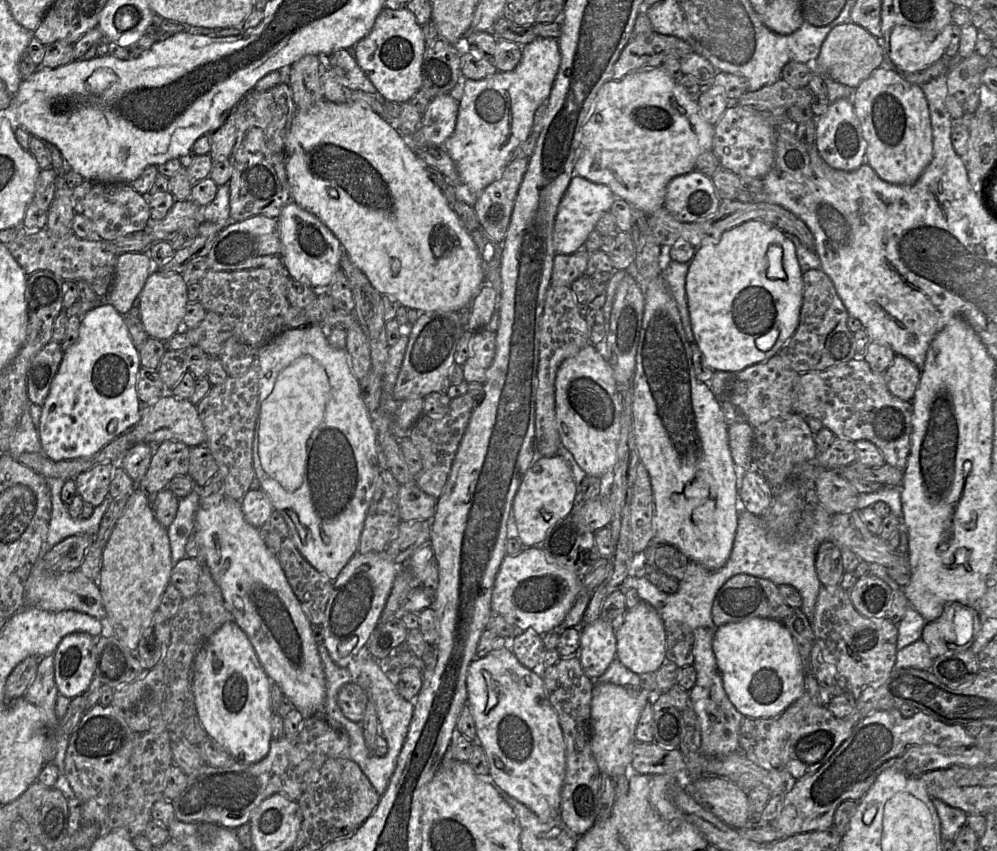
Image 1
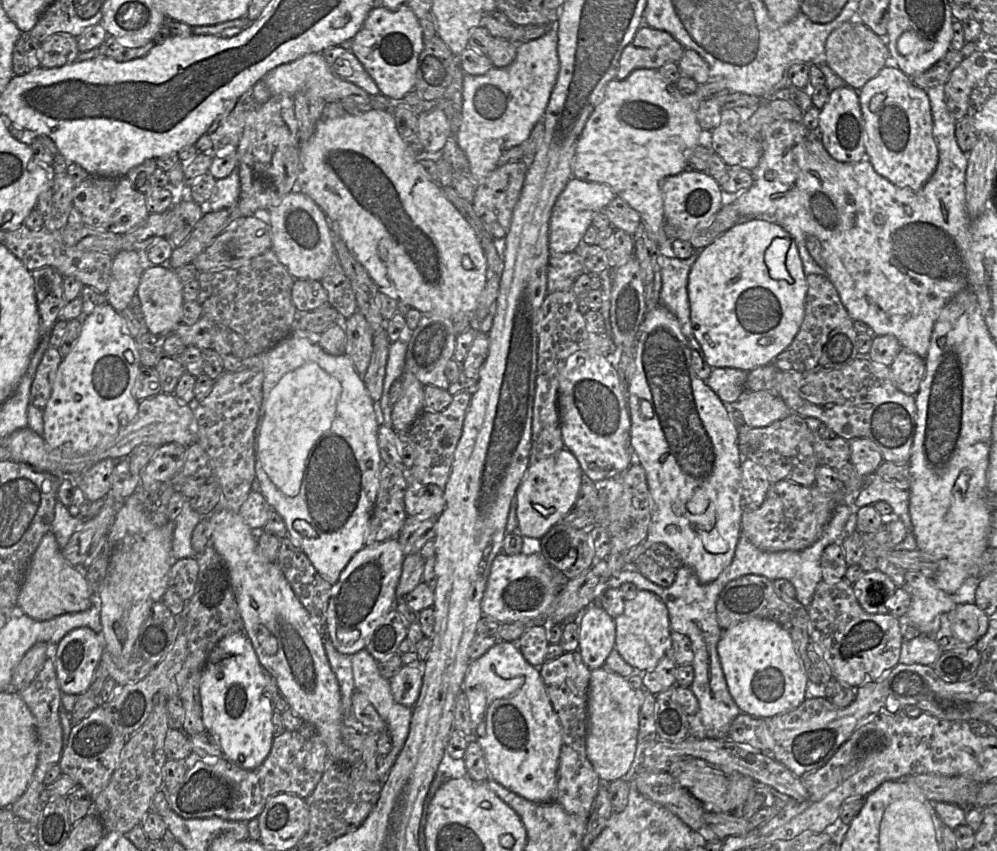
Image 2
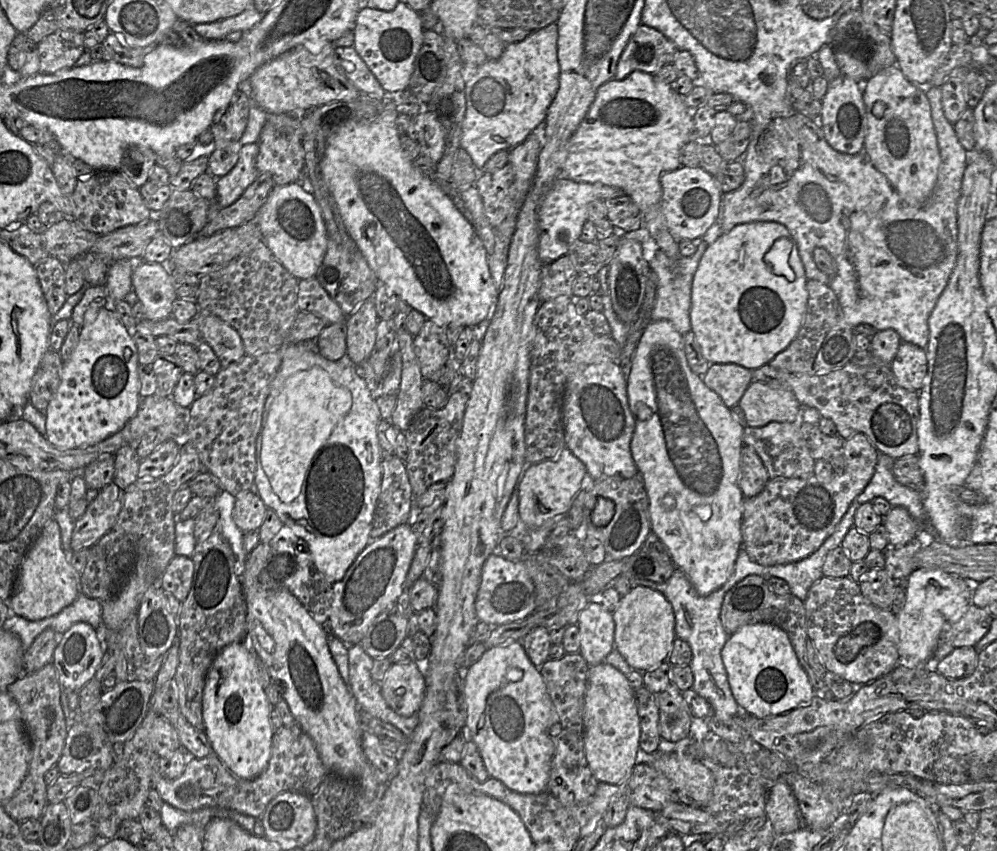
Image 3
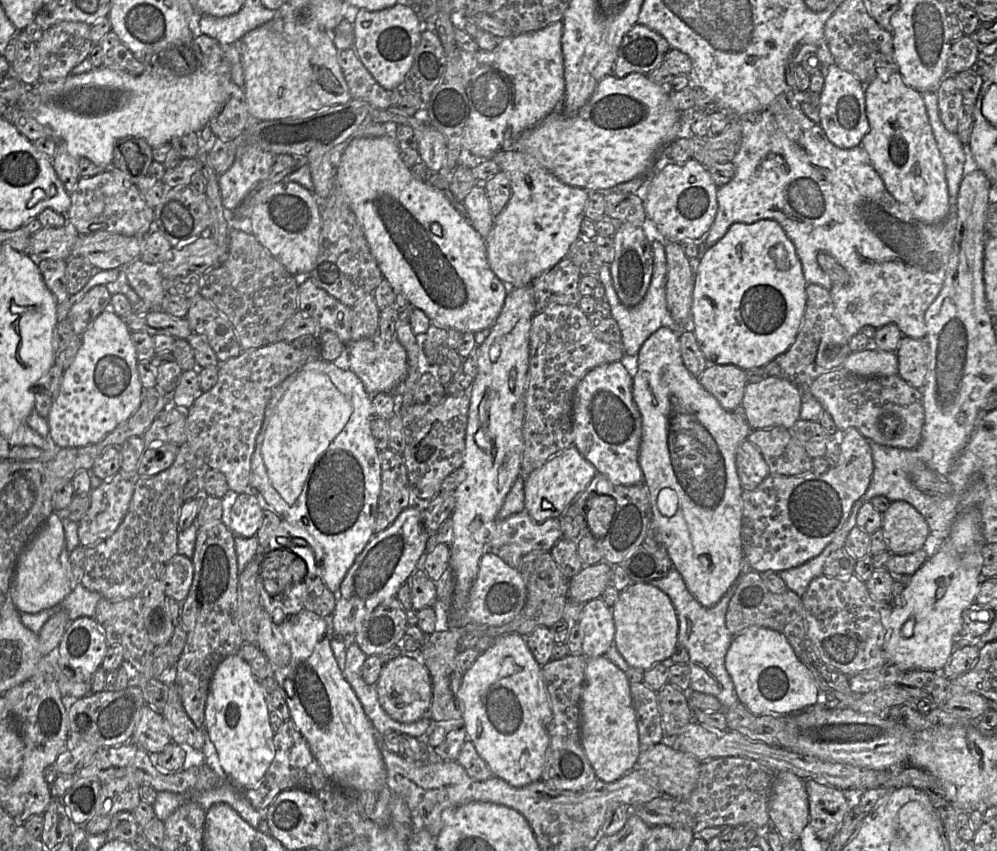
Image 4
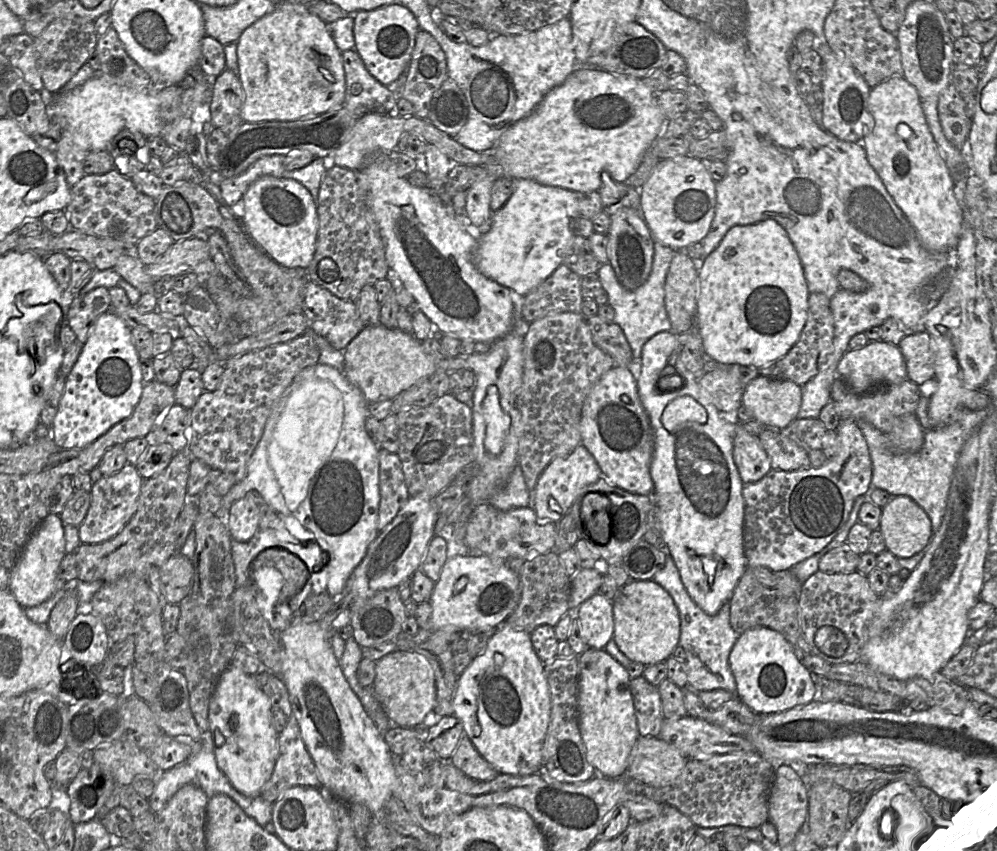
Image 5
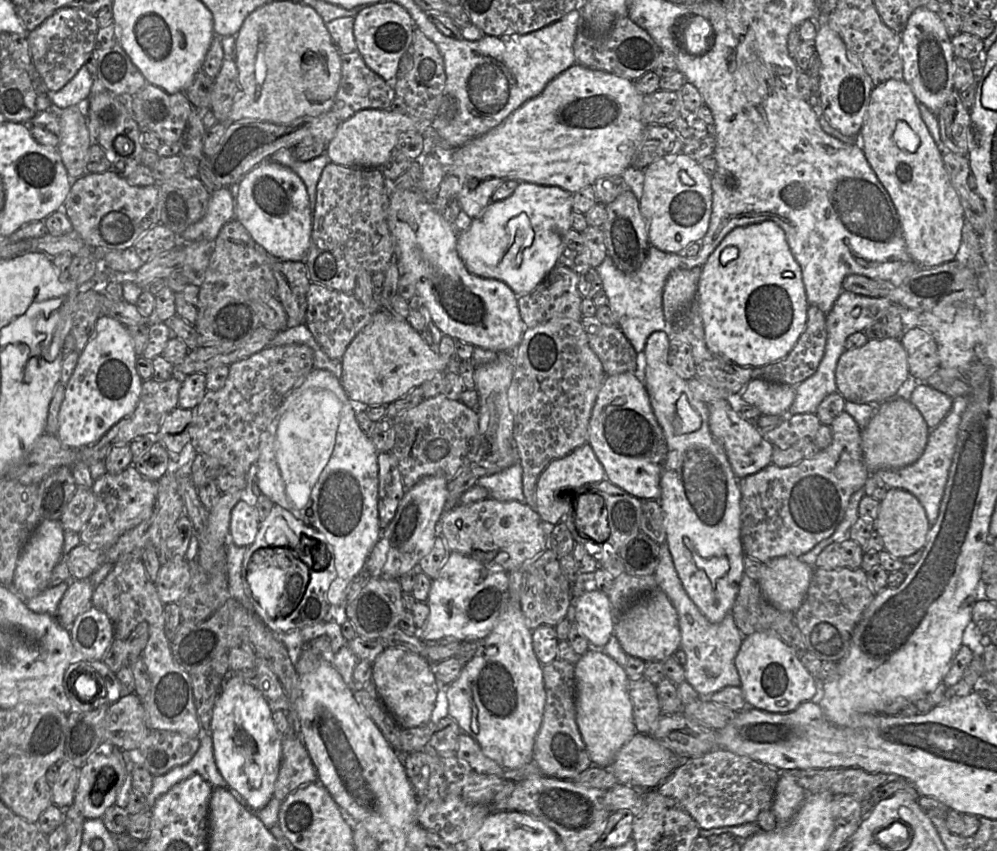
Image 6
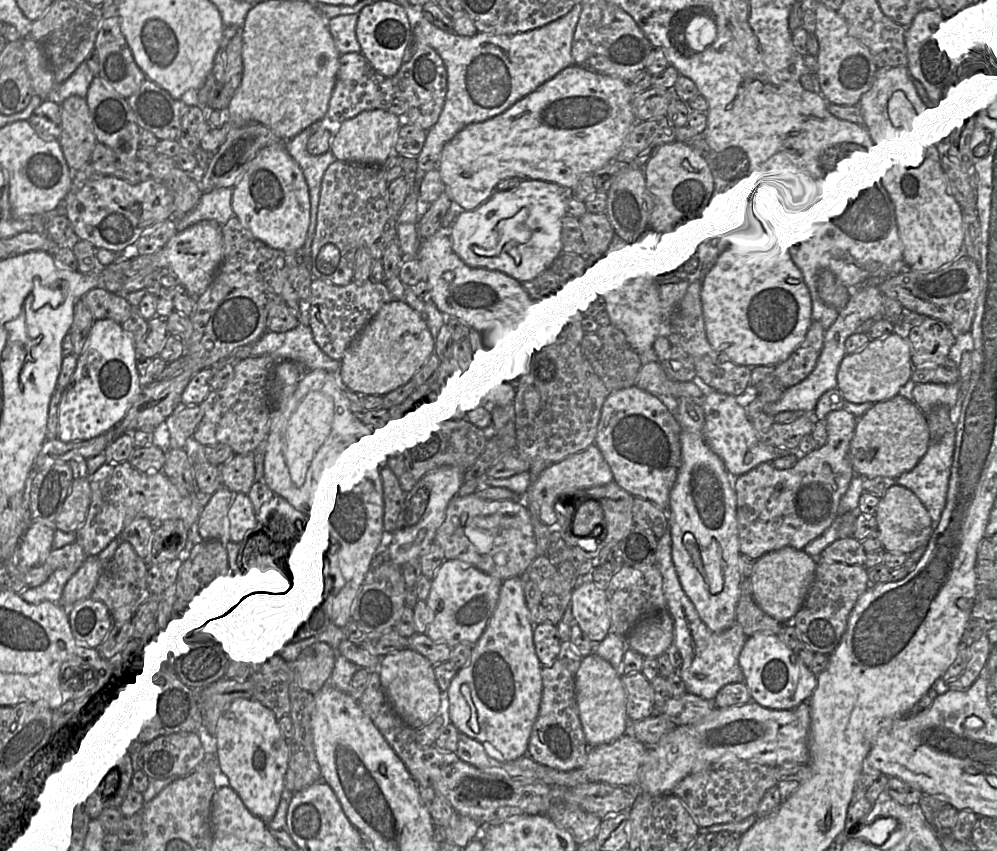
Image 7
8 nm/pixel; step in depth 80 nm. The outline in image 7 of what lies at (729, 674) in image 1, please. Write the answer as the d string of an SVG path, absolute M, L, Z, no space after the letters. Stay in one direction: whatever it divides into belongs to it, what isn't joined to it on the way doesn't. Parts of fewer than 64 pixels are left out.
M757 632L748 637L739 655L739 665L752 701L765 708L793 709L802 702L808 701L817 687L817 676L792 649L772 633Z

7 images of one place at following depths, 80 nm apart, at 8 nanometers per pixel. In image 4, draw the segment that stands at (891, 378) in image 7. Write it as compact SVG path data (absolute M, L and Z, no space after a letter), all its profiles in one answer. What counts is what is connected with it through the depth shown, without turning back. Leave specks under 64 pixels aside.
M871 341L868 349L851 352L842 366L861 377L899 376L896 352L877 349Z

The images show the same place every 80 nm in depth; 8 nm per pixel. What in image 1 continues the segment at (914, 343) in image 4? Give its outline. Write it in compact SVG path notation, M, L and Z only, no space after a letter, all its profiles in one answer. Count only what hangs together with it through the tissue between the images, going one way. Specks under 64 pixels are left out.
M896 355L885 372L885 382L890 393L911 402L920 382L922 370L902 355Z

